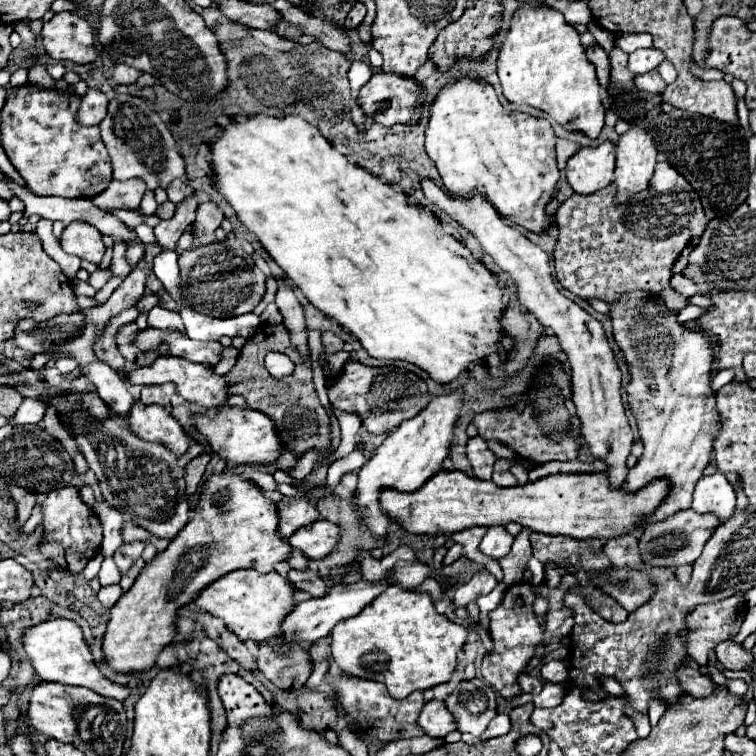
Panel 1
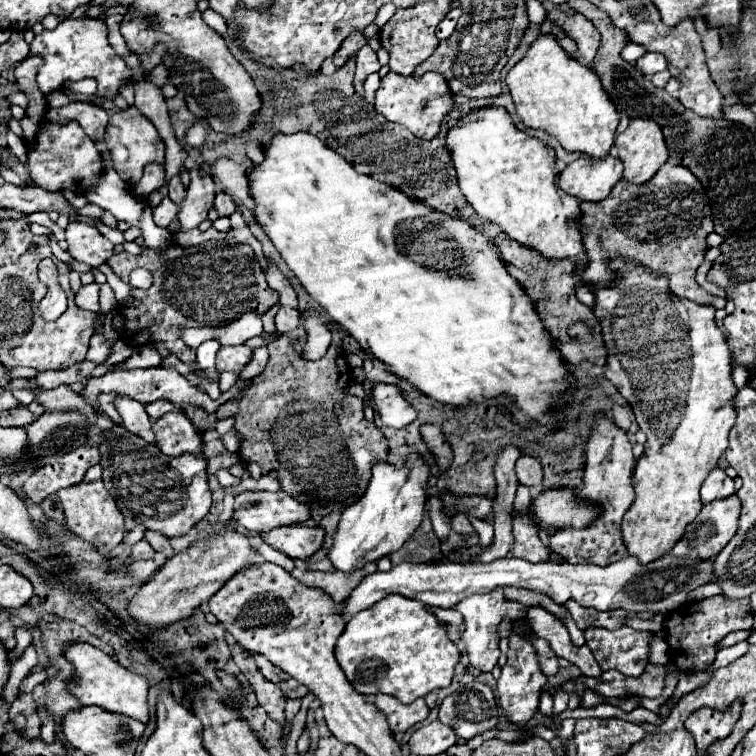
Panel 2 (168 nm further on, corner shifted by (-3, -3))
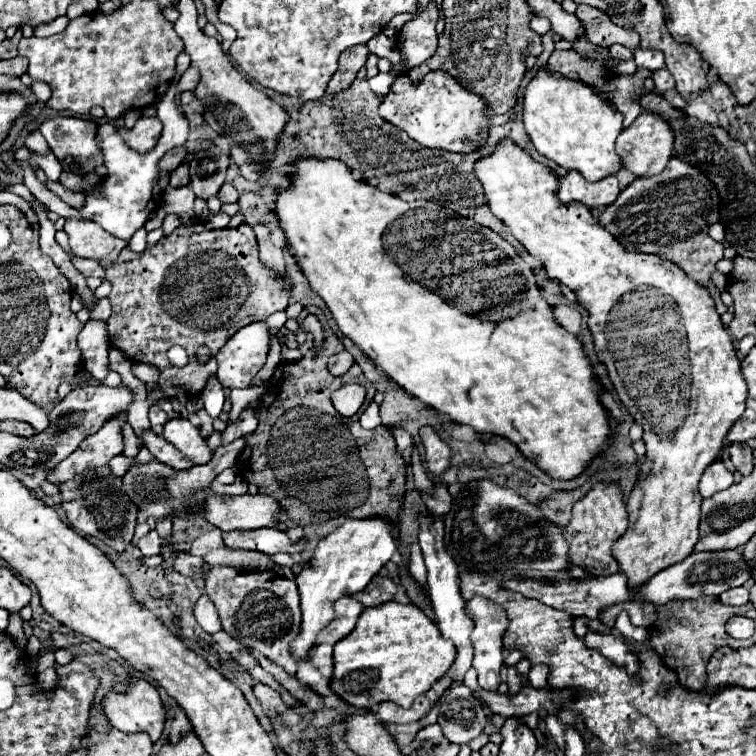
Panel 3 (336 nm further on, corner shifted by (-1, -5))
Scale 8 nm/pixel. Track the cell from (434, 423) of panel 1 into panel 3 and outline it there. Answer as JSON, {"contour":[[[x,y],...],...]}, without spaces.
{"contour":[[[371,516],[365,520],[345,520],[335,532],[327,534],[317,544],[309,568],[303,568],[295,578],[303,610],[301,634],[291,644],[291,654],[295,654],[295,658],[305,658],[307,650],[317,640],[317,632],[331,622],[333,602],[341,596],[349,596],[363,590],[369,584],[369,580],[381,570],[381,566],[385,566],[391,560],[391,556],[397,550],[393,526],[395,522],[381,516]]]}

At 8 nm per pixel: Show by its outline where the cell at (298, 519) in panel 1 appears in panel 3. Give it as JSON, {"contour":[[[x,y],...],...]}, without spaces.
{"contour":[[[269,494],[205,498],[205,518],[223,532],[273,526],[279,522],[279,514],[281,506]]]}

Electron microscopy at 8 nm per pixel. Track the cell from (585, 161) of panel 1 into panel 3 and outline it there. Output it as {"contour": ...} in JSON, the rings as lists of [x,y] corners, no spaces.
{"contour":[[[577,170],[567,172],[567,176],[561,178],[559,186],[559,198],[561,202],[581,202],[587,208],[603,208],[609,206],[617,194],[619,194],[619,184],[613,174],[605,176],[603,180],[597,182],[587,182]]]}

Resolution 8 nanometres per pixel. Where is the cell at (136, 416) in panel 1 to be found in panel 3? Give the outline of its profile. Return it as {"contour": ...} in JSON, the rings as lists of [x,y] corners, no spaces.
{"contour":[[[187,418],[167,420],[163,428],[163,438],[167,438],[167,442],[171,442],[193,464],[205,464],[211,458],[207,442]]]}

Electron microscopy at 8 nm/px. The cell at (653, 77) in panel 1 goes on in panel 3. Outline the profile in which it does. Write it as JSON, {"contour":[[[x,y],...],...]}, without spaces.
{"contour":[[[661,68],[661,70],[655,70],[653,72],[653,82],[655,82],[655,88],[657,92],[667,92],[667,90],[673,90],[675,88],[675,80],[673,76],[669,74],[667,68]]]}

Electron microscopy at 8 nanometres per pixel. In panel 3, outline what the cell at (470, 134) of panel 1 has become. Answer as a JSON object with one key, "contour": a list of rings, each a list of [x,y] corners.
{"contour":[[[503,138],[489,156],[475,162],[475,176],[483,186],[489,210],[509,226],[511,234],[531,256],[543,262],[551,280],[559,280],[577,294],[579,304],[589,312],[587,324],[595,338],[595,352],[599,360],[603,360],[625,410],[643,426],[647,452],[639,480],[627,498],[629,526],[613,546],[613,556],[627,578],[631,578],[631,586],[639,586],[639,582],[647,582],[651,574],[681,562],[693,552],[699,538],[703,498],[699,496],[697,482],[703,470],[721,454],[727,432],[745,410],[747,384],[735,346],[705,288],[691,282],[675,264],[659,256],[623,250],[623,246],[599,226],[587,206],[563,204],[557,198],[559,180],[553,170],[535,162],[511,138]]]}

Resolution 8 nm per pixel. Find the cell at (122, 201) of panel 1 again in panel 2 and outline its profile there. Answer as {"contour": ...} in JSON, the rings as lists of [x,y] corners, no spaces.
{"contour":[[[147,164],[143,170],[143,178],[135,188],[139,196],[147,198],[153,190],[161,188],[163,184],[165,184],[165,168],[161,164]]]}

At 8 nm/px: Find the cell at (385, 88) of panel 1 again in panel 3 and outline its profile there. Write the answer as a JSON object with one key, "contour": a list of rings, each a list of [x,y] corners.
{"contour":[[[429,72],[417,86],[411,84],[407,74],[399,74],[379,106],[379,116],[405,130],[421,146],[471,152],[487,136],[487,116],[483,110],[485,102],[477,94],[463,90],[463,86],[459,86],[447,72]]]}

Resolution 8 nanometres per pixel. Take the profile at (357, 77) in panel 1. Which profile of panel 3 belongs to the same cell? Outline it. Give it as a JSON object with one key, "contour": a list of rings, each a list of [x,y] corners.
{"contour":[[[379,72],[377,76],[373,76],[373,78],[369,80],[369,88],[371,88],[377,96],[385,96],[385,94],[389,92],[389,86],[393,84],[393,80],[395,80],[395,76],[389,76],[389,74]]]}

